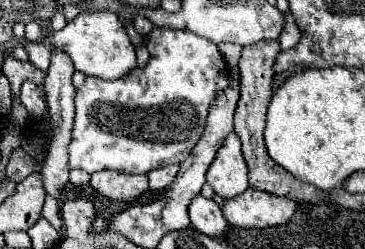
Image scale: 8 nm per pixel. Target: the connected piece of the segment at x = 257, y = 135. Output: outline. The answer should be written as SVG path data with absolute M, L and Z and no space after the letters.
M256 42L254 46L246 46L240 56L240 100L234 114L234 130L242 140L242 154L246 158L248 170L250 170L250 186L260 188L266 192L272 192L276 196L286 196L296 202L320 202L322 198L328 198L328 194L322 194L316 186L304 184L302 180L294 178L286 170L282 170L268 154L264 144L264 120L266 120L266 108L272 96L272 76L274 76L274 62L280 54L280 42Z

